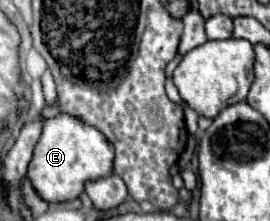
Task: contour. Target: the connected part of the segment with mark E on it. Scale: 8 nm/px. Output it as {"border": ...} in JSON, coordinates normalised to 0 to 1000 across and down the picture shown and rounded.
{"border":[[[226,502],[159,557],[152,629],[130,656],[100,801],[167,910],[248,910],[300,882],[315,819],[411,792],[419,710],[419,656],[359,575]]]}

